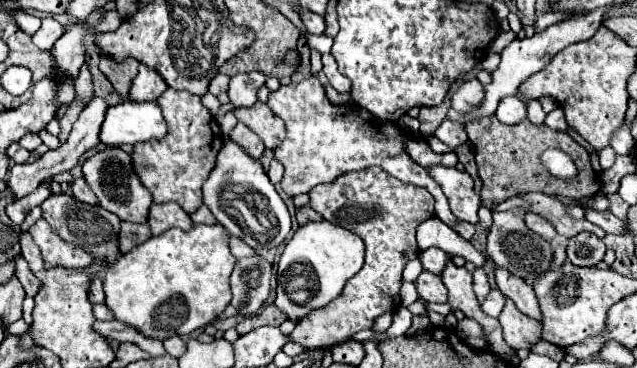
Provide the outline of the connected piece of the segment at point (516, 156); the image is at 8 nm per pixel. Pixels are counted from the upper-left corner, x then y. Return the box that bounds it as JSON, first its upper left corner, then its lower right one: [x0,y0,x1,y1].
[465,115,601,209]

